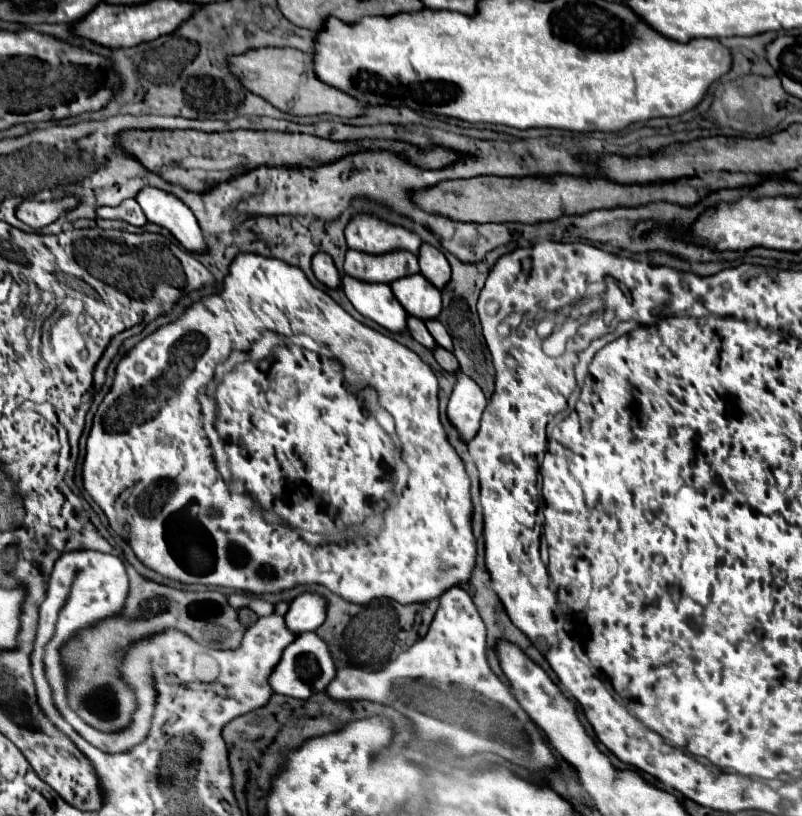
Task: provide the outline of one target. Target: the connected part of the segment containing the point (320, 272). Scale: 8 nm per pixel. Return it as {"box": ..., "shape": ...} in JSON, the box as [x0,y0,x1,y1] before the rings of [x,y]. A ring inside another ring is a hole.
{"box":[312,252,340,288],"shape":[[[324,252],[314,254],[312,270],[314,270],[316,278],[322,284],[326,284],[330,288],[338,288],[340,286],[340,274],[338,274],[338,270],[336,270],[336,266],[334,266],[334,262],[332,262],[332,258],[328,254],[324,254]]]}

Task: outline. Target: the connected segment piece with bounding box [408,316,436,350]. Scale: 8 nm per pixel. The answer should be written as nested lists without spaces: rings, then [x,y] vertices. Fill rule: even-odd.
[[[408,316],[408,330],[410,330],[412,338],[414,338],[414,340],[418,340],[422,346],[426,346],[426,348],[430,348],[430,350],[436,346],[436,342],[434,342],[434,338],[428,334],[428,330],[426,330],[424,322],[420,322],[418,318]]]

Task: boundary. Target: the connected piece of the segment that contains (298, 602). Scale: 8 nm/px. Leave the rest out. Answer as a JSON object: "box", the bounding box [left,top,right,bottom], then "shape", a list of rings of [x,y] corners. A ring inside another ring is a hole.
{"box":[284,594,326,634],"shape":[[[300,594],[288,608],[284,620],[294,634],[314,632],[326,618],[326,604],[316,594]]]}

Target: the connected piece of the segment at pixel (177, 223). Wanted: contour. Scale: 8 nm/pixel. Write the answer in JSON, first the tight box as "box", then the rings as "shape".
{"box":[136,186,206,252],"shape":[[[144,186],[144,190],[140,190],[136,196],[136,202],[140,204],[148,222],[168,228],[186,250],[202,252],[206,248],[206,240],[192,210],[184,206],[184,202],[180,202],[174,194],[154,186]]]}

